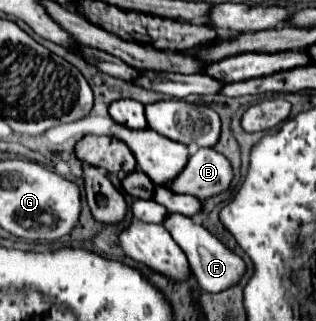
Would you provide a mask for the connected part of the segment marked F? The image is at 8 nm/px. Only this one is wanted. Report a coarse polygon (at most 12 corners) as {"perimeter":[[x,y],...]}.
{"perimeter":[[168,214],[202,290],[228,290],[246,262],[204,226]]}

